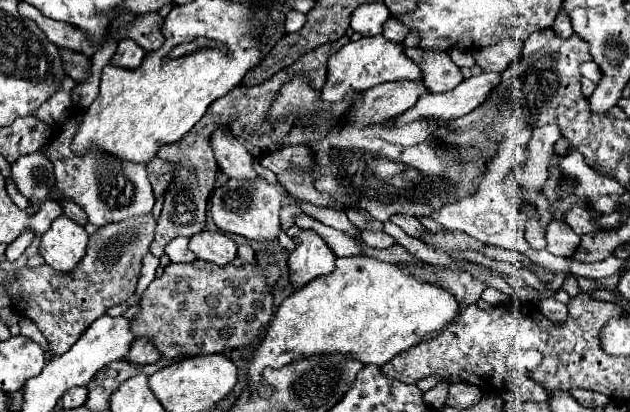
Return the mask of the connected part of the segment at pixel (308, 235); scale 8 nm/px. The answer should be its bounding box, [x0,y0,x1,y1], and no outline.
[289,229,335,285]

